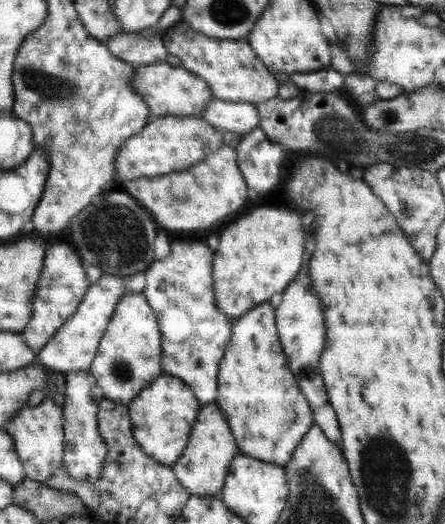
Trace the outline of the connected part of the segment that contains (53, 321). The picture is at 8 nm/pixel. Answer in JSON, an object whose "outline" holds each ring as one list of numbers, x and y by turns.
{"outline":[[54,243,48,249,45,249,38,289,35,291,35,297,31,302,32,318,26,324,26,328,20,332,24,343,35,354,44,348,52,335,60,329,60,326,64,325,64,322,76,311,78,304,82,302,90,285,84,269,85,264,71,244,68,247,68,245]]}

